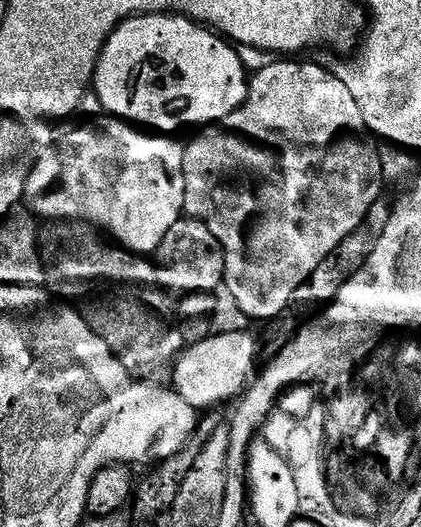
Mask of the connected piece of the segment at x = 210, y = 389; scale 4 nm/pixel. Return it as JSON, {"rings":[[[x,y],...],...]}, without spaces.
{"rings":[[[248,332],[213,333],[201,342],[191,343],[181,350],[180,355],[174,360],[170,370],[171,389],[175,390],[178,396],[182,396],[182,400],[186,400],[186,404],[193,406],[197,412],[211,411],[219,402],[228,402],[231,398],[239,399],[257,373],[256,342],[250,335]]]}

